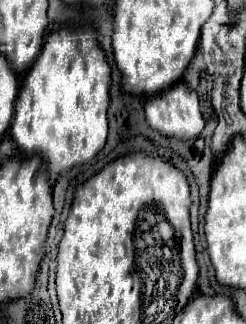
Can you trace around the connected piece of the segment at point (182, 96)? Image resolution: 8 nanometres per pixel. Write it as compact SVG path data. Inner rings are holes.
M176 83L164 93L146 99L144 111L150 127L164 137L190 141L196 139L206 125L198 93L186 83Z

